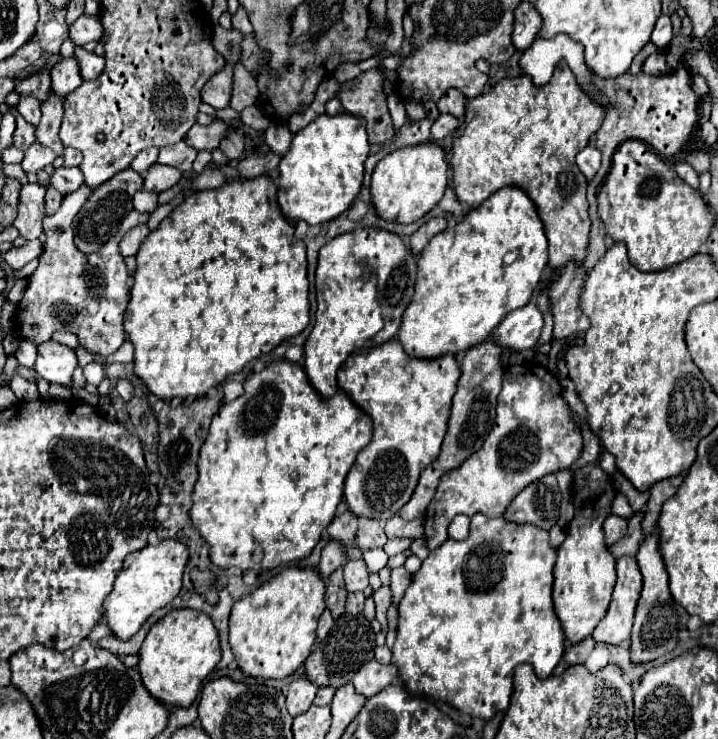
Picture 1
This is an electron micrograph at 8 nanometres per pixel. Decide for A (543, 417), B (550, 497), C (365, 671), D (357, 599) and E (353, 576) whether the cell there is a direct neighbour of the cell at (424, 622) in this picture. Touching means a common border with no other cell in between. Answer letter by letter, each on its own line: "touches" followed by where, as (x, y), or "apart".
A: touches (487, 516)
B: touches (526, 523)
C: touches (397, 667)
D: apart
E: apart

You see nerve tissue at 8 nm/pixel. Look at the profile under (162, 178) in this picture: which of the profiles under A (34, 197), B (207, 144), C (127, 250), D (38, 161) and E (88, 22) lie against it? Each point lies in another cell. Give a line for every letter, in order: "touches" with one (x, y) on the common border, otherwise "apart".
A: apart
B: apart
C: apart
D: apart
E: apart

